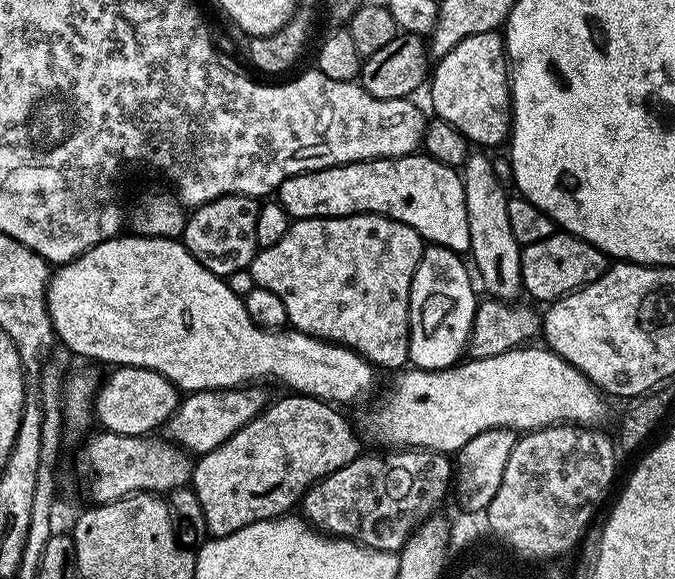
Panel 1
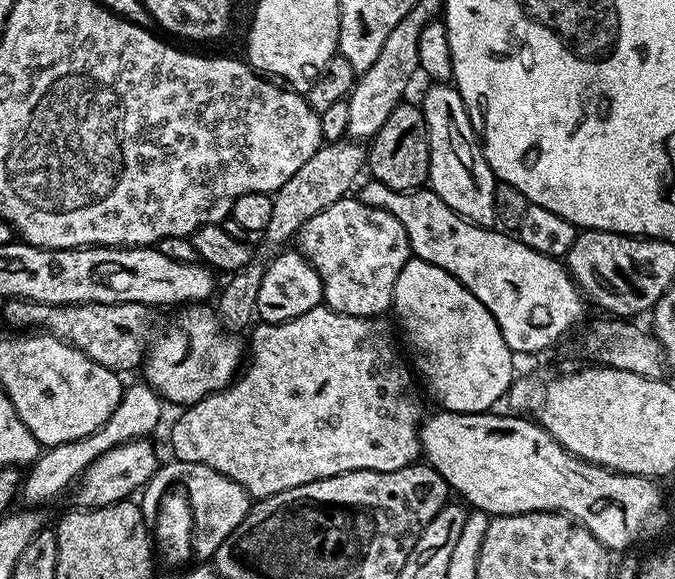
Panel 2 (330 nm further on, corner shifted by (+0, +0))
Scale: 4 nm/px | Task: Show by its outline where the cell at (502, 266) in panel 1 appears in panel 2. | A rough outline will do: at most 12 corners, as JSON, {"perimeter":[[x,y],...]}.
{"perimeter":[[460,92],[422,99],[428,184],[463,220],[496,224],[496,176]]}

